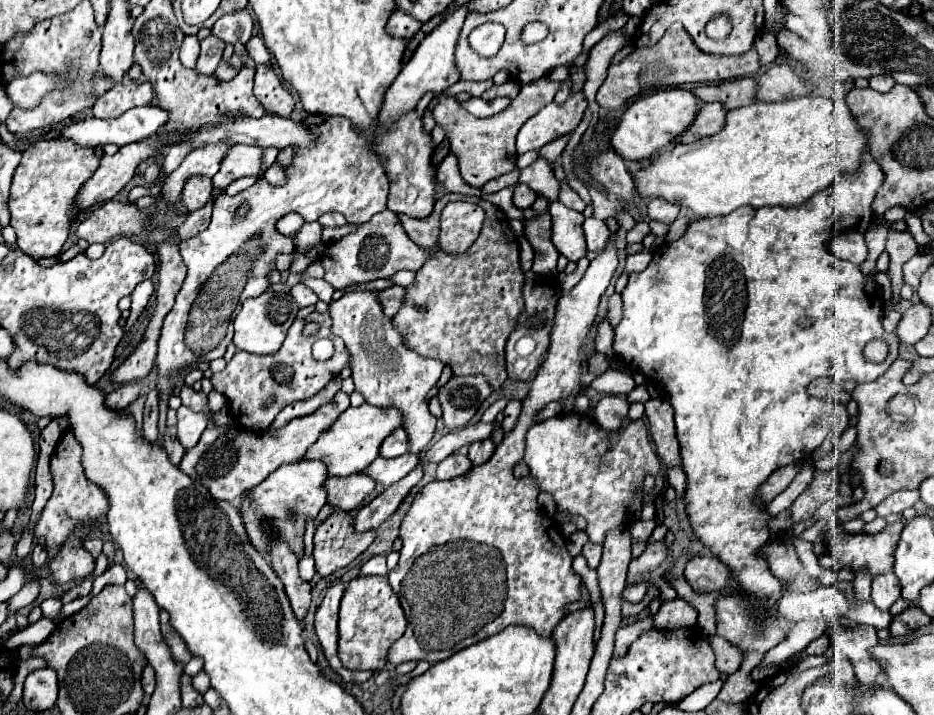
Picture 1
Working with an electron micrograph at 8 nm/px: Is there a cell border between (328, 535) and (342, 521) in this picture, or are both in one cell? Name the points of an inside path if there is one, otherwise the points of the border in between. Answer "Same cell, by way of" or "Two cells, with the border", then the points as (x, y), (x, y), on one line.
Same cell, by way of (337, 525)

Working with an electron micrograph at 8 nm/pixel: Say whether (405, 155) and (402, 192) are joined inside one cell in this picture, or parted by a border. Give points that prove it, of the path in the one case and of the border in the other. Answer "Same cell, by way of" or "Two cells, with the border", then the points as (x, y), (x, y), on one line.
Same cell, by way of (406, 173)

